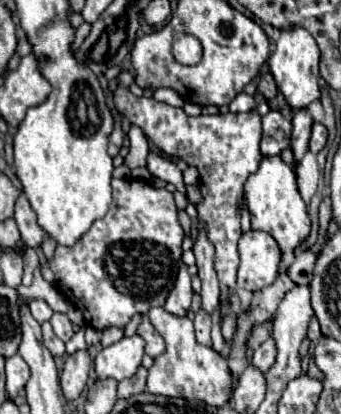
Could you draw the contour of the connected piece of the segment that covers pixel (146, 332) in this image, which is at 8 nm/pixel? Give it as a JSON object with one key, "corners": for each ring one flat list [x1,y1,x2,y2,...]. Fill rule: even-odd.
{"corners":[[143,316,143,322,141,322,137,334,147,342,145,352,147,352,151,358,157,358,157,356,161,356,161,354,165,352,165,340,163,340,163,336,153,328,153,324,149,322,147,316]]}

